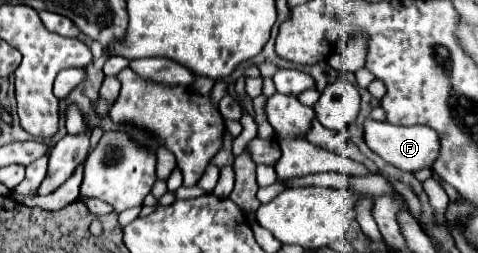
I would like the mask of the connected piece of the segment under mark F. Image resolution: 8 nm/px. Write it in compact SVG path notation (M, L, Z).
M366 119L364 121L364 141L366 145L378 155L382 157L386 163L392 163L394 167L414 173L420 171L424 167L432 167L434 159L440 153L440 141L438 141L438 133L434 133L434 129L428 127L396 127L388 121L374 121L374 119Z

